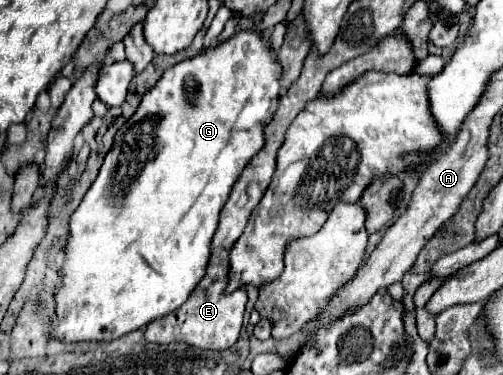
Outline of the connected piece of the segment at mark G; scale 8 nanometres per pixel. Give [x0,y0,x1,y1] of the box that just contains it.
[49,30,281,344]

